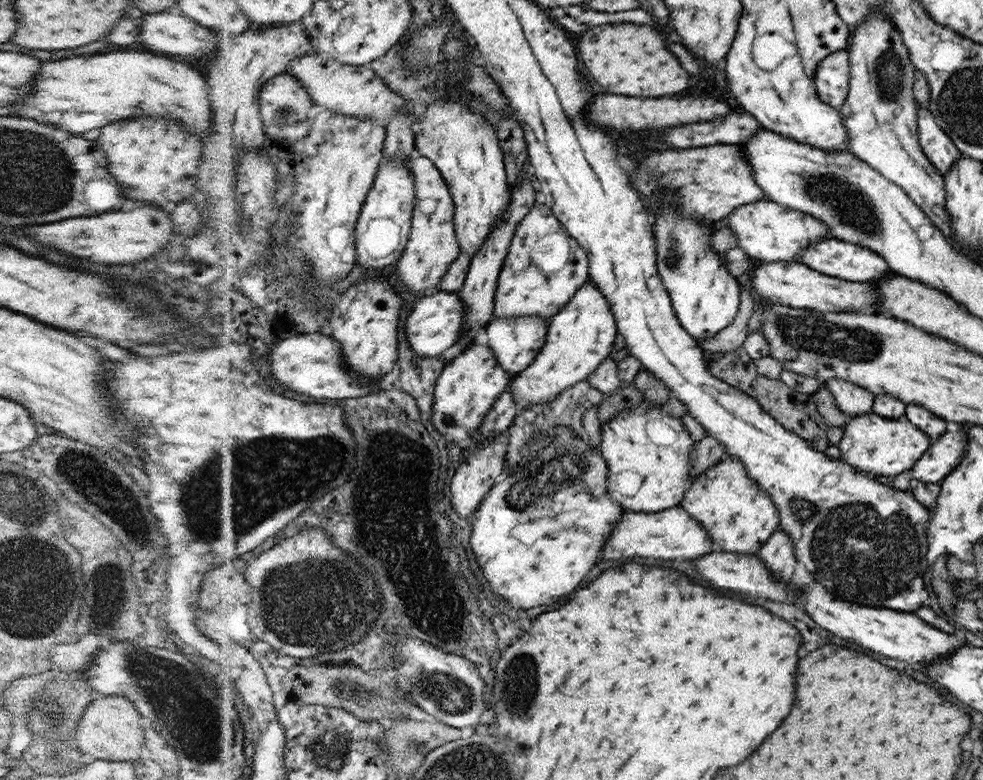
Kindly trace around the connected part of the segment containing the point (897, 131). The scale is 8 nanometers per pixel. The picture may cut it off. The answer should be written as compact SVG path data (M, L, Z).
M883 12L869 14L869 18L865 18L865 21L860 22L853 30L850 49L847 50L851 63L850 94L846 104L837 108L850 134L851 150L862 162L881 172L890 182L901 186L902 190L905 190L906 194L909 194L909 197L929 215L934 225L960 246L960 242L956 240L957 231L954 230L953 218L950 217L949 208L946 207L945 178L937 167L929 162L916 136L916 130L920 130L917 125L918 108L914 106L914 96L912 96L912 85L916 81L916 64L909 54L909 47L905 45L901 31L893 26L889 16Z

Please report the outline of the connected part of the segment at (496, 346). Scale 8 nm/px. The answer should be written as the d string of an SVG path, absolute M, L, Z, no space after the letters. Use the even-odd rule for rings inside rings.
M494 316L483 331L483 340L484 344L490 346L490 350L494 350L493 354L496 356L497 361L500 362L500 366L510 376L514 377L519 372L529 369L534 360L540 356L541 349L545 346L548 332L549 320L546 318L534 316L497 318Z

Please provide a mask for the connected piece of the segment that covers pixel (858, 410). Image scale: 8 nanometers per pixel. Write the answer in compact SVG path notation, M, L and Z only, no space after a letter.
M832 378L826 386L834 396L836 406L850 417L872 413L874 395L856 383L846 382L842 378Z

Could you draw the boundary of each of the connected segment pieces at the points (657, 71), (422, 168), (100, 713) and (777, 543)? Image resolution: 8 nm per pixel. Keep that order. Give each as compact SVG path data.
M618 22L612 24L602 24L586 29L577 36L578 52L582 55L583 66L587 68L588 74L602 86L604 92L612 94L624 94L624 96L666 96L666 94L676 94L688 86L688 74L686 70L678 64L672 52L668 52L666 42L658 32L650 28L650 24L638 24L628 22Z
M417 155L411 161L410 170L414 170L414 178L418 182L417 207L409 245L397 266L402 284L408 288L408 292L412 292L420 300L428 294L440 291L439 285L442 278L450 272L454 262L462 256L463 248L458 240L455 222L457 202L441 168L426 156Z
M96 695L84 710L74 736L73 745L87 759L138 760L144 744L144 730L140 726L140 712L124 696Z
M781 527L762 546L758 557L766 566L766 570L770 570L774 574L774 578L778 578L778 582L790 584L797 562L796 552L794 552L794 544L792 544L790 536Z

